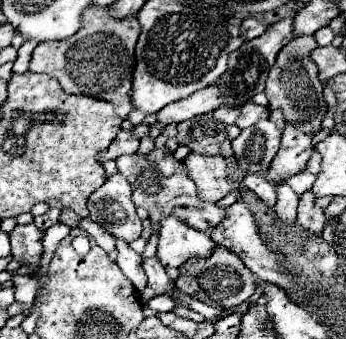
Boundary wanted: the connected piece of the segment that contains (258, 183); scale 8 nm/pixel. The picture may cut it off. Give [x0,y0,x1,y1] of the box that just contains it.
[243,175,277,205]

